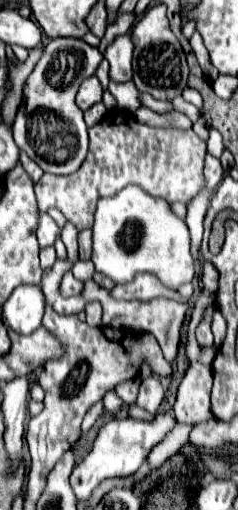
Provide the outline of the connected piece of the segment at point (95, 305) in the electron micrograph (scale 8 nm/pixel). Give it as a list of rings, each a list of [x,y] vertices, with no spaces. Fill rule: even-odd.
[[[94,301],[88,303],[85,307],[86,322],[92,327],[98,327],[100,325],[100,303]]]

